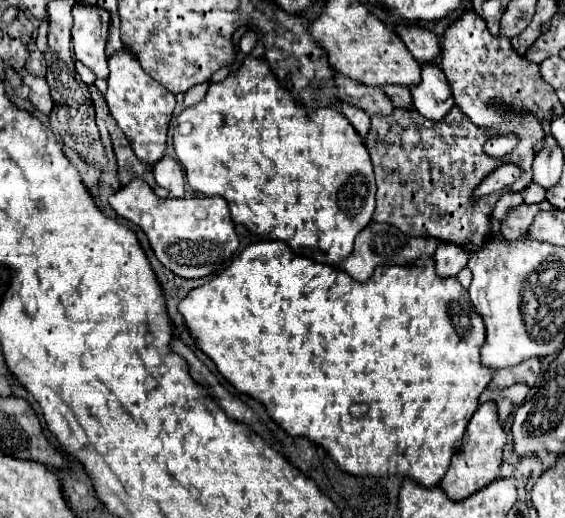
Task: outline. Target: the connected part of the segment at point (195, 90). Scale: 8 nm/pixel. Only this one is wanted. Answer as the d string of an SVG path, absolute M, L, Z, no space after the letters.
M204 82L204 84L196 84L196 86L192 86L192 88L184 94L184 106L194 106L194 104L198 104L198 102L206 96L208 86L210 86L210 82Z

